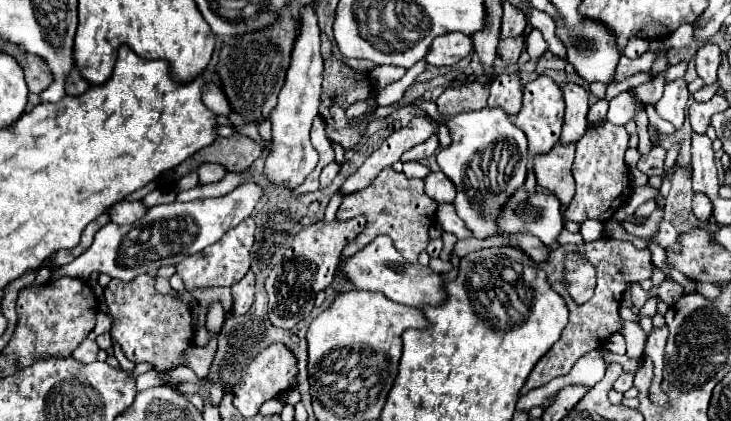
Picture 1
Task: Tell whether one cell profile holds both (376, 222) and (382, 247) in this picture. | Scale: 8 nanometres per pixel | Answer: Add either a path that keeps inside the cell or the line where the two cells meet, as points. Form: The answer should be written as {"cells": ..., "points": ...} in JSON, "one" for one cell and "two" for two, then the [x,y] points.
{"cells":"two","points":[[340,264],[345,263],[347,259],[361,252],[378,236],[389,236],[395,249],[409,263],[418,263]]}

